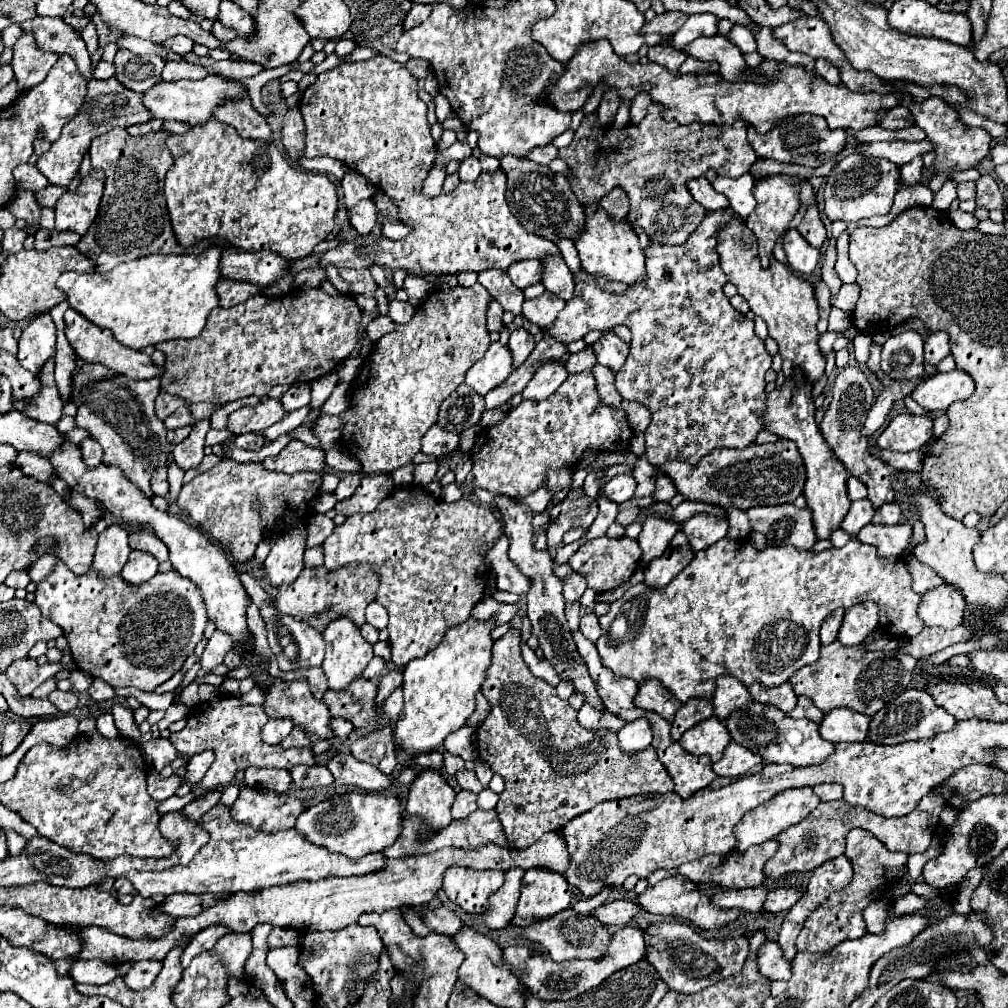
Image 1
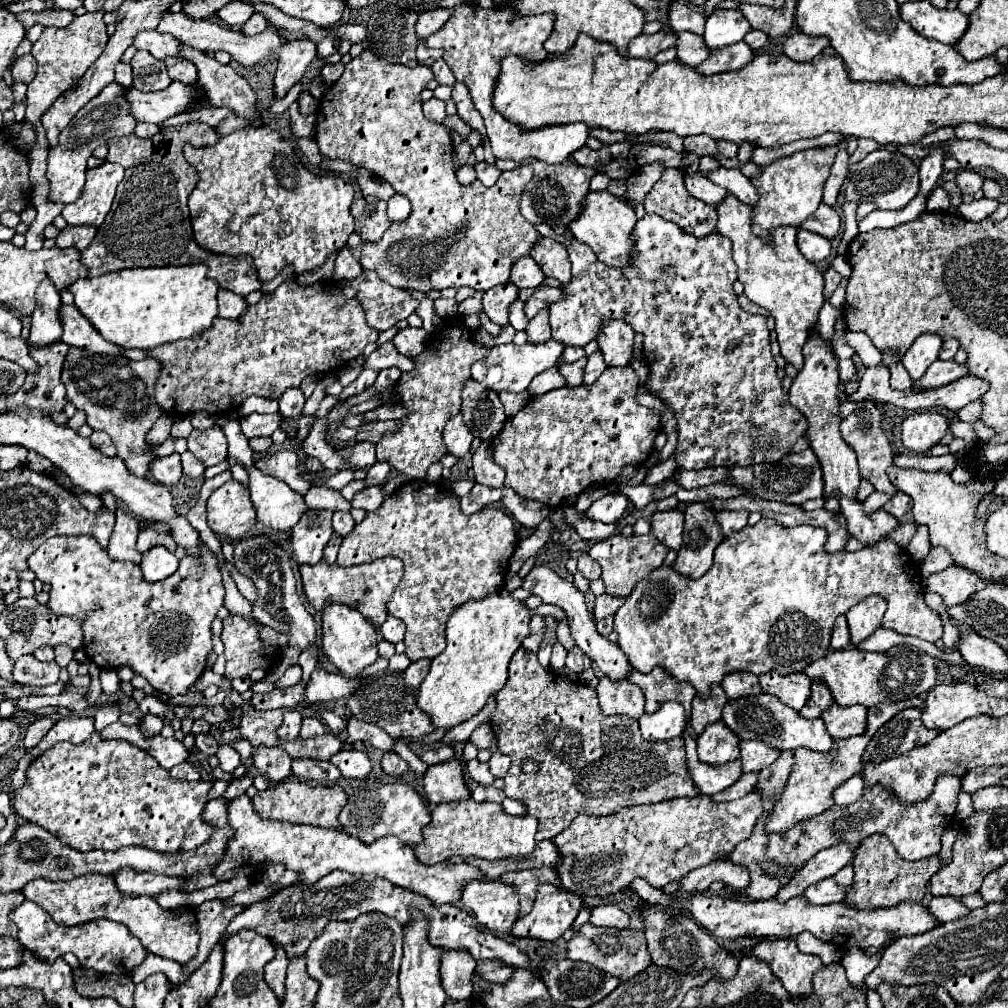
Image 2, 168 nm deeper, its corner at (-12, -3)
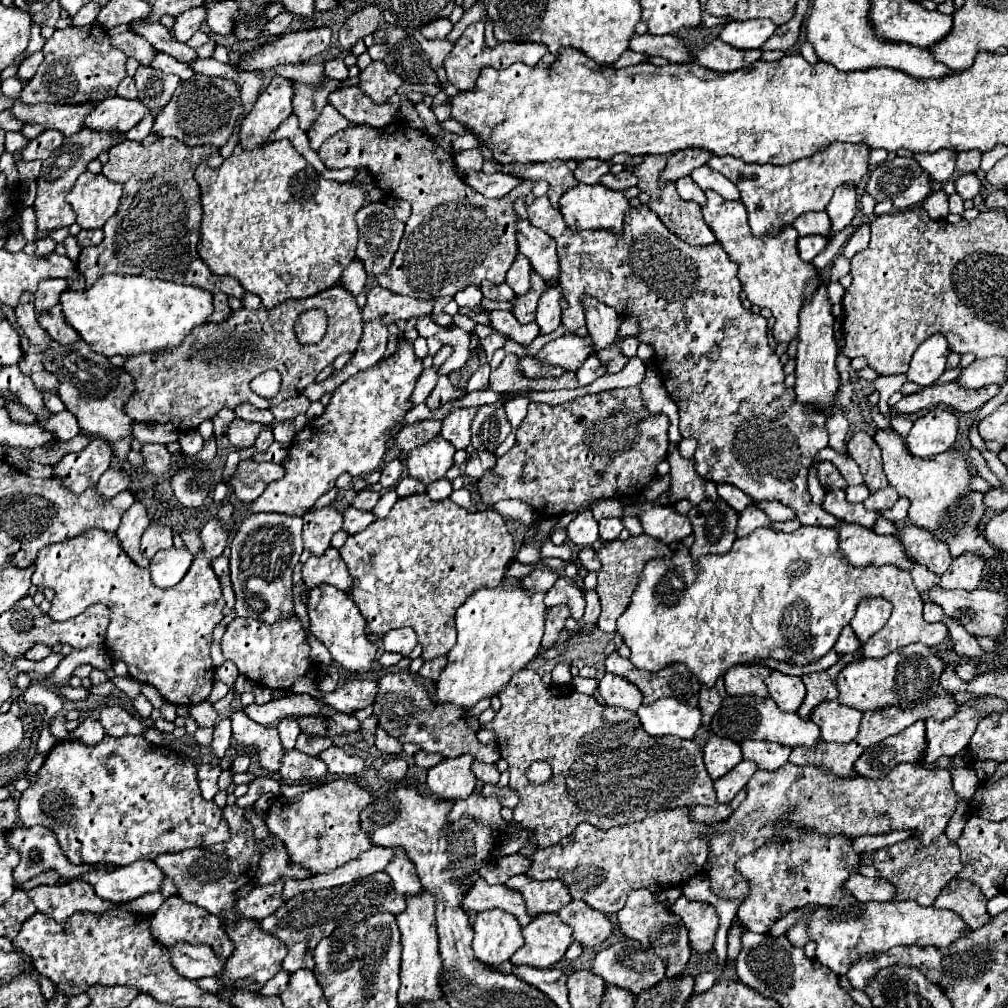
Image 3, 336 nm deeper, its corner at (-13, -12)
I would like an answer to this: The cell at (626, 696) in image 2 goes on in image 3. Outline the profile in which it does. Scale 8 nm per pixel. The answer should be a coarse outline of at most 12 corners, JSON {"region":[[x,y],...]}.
{"region":[[606,672],[600,696],[608,706],[638,710],[642,692],[622,676]]}

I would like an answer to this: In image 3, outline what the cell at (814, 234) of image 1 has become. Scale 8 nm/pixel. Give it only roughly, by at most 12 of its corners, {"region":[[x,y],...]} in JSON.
{"region":[[826,212],[800,214],[792,226],[800,236],[828,236]]}

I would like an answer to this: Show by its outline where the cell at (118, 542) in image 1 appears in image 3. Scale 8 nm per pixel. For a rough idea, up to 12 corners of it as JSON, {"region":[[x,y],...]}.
{"region":[[142,502],[124,514],[116,536],[124,552],[142,568],[150,560],[140,538],[150,518]]}

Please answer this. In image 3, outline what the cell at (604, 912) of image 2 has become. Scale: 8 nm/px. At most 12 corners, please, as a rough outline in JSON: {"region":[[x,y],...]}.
{"region":[[572,900],[562,914],[584,950],[600,946],[612,924],[604,912]]}

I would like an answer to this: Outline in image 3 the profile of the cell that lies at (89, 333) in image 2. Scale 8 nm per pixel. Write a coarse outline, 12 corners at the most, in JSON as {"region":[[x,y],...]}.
{"region":[[56,304],[38,314],[38,324],[52,340],[80,340]]}

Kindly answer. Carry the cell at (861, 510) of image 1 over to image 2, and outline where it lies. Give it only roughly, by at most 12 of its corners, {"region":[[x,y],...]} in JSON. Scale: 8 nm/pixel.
{"region":[[875,491],[863,501],[865,515],[879,511],[889,495]]}

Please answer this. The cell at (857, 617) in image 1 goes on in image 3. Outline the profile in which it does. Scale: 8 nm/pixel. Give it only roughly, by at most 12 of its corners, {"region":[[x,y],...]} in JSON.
{"region":[[884,598],[858,604],[850,626],[860,642],[876,634],[890,618]]}

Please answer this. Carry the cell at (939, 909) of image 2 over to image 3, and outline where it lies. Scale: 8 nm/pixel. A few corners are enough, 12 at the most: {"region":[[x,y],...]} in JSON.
{"region":[[954,878],[934,906],[956,912],[976,930],[990,922],[986,896]]}

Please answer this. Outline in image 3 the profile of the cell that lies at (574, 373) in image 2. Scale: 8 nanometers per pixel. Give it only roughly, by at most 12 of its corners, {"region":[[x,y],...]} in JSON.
{"region":[[594,354],[576,372],[578,384],[594,382],[606,368]]}

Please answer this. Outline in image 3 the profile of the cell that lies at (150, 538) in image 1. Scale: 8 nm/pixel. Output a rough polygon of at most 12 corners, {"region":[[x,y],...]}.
{"region":[[150,524],[140,548],[146,558],[172,548],[172,530]]}

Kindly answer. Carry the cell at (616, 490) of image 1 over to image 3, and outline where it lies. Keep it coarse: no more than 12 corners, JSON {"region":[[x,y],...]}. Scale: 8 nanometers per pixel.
{"region":[[618,518],[600,520],[600,540],[618,538],[622,522]]}

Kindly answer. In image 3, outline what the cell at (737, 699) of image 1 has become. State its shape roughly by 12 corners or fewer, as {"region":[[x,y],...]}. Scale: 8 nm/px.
{"region":[[740,664],[724,674],[730,696],[766,698],[770,668]]}

